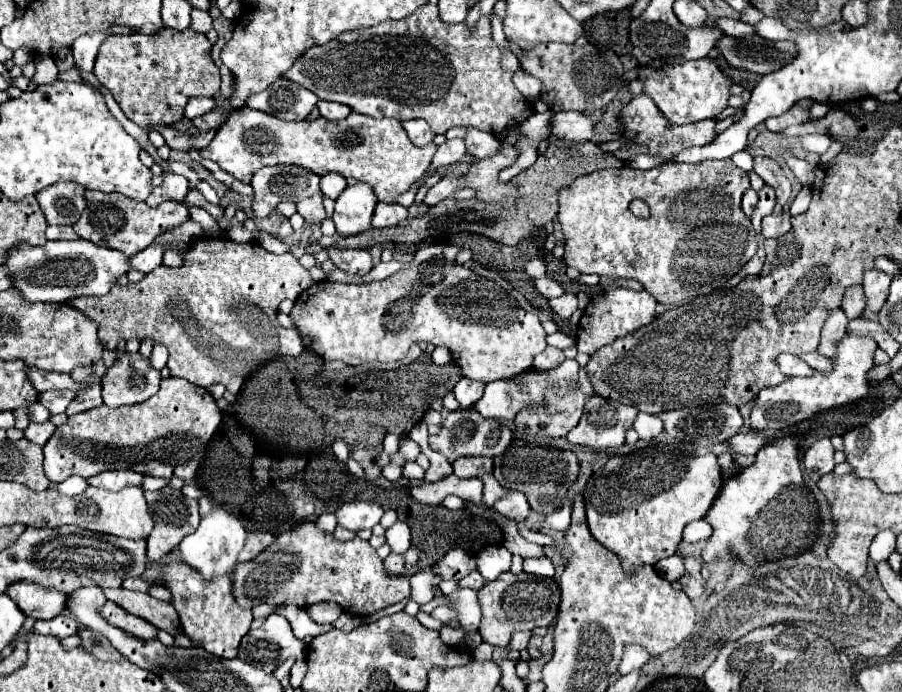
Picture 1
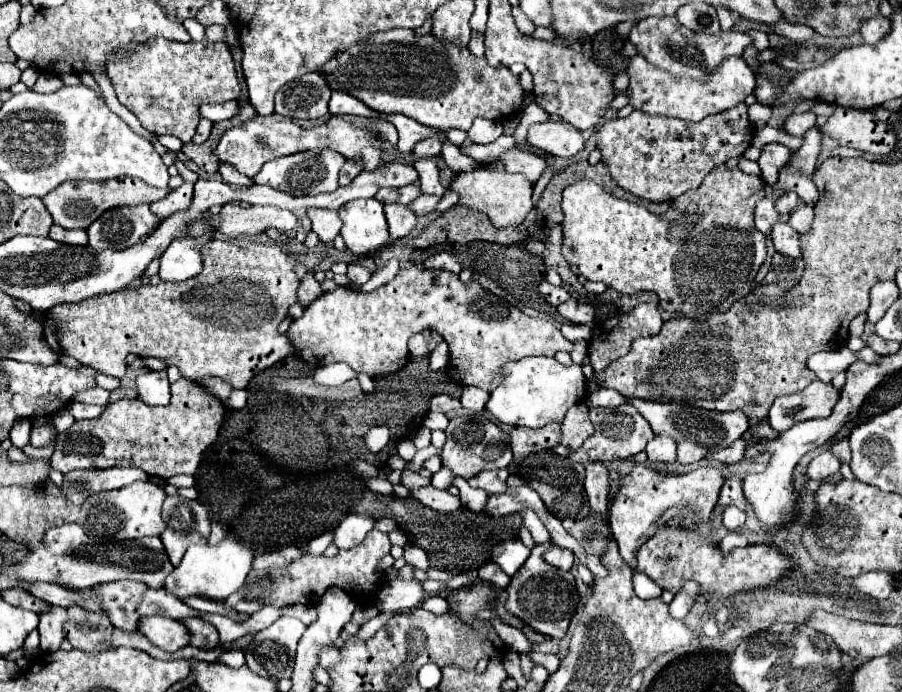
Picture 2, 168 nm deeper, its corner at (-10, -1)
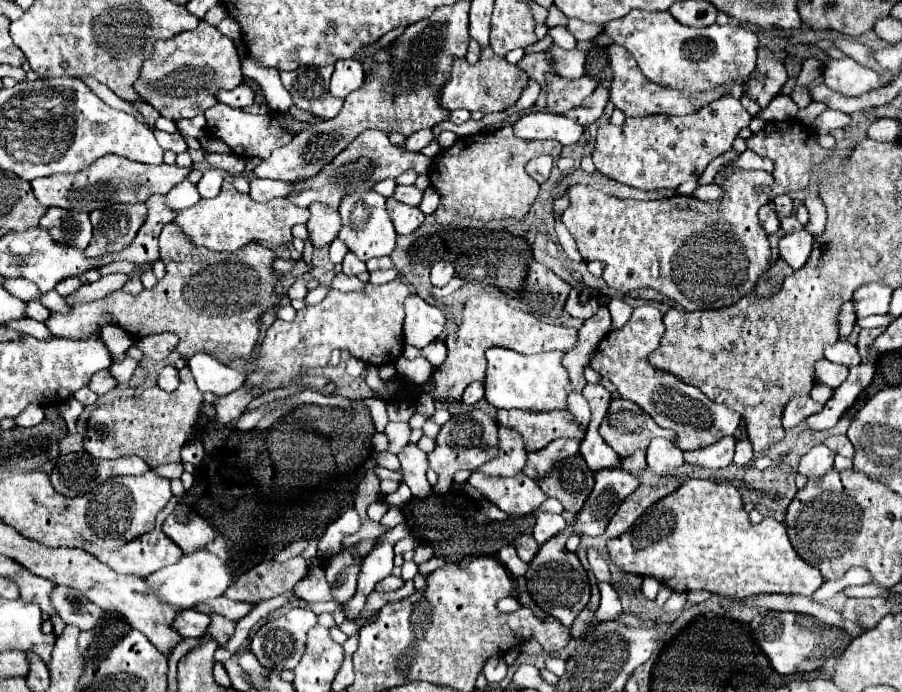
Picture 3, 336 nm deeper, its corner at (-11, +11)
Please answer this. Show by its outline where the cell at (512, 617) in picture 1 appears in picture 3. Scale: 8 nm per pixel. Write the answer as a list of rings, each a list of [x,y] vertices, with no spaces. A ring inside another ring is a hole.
[[[568,526],[566,530],[562,530],[560,534],[556,534],[556,538],[550,538],[548,542],[544,542],[540,546],[540,550],[536,552],[536,556],[532,558],[528,572],[526,572],[526,586],[528,592],[532,596],[532,600],[548,614],[554,616],[556,620],[560,620],[564,626],[572,626],[574,618],[580,614],[580,610],[588,604],[590,600],[590,584],[588,584],[588,576],[580,564],[580,560],[576,558],[576,554],[566,550],[566,540],[572,534],[572,526]]]

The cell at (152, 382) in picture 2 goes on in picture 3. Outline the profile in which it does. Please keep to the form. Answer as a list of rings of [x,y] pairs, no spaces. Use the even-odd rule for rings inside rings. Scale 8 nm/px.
[[[164,366],[158,374],[158,386],[166,392],[172,392],[178,388],[178,370],[174,366]]]

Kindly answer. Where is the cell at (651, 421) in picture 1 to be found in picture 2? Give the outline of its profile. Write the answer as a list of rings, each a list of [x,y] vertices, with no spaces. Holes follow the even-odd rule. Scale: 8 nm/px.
[[[655,436],[647,444],[647,458],[649,462],[661,462],[661,464],[673,464],[677,462],[677,450],[673,438],[667,436]]]

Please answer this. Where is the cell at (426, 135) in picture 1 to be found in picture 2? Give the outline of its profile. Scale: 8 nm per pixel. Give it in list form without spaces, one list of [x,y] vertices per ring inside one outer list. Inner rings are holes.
[[[427,138],[427,140],[421,140],[415,148],[413,148],[413,154],[417,158],[429,158],[429,156],[439,156],[441,152],[441,142],[435,140],[435,138]]]

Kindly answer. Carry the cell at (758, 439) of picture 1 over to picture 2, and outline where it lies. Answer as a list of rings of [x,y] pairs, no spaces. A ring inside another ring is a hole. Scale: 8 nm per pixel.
[[[739,438],[739,440],[733,442],[731,446],[719,450],[719,452],[713,452],[713,454],[709,454],[707,458],[709,458],[709,460],[717,460],[717,462],[721,462],[721,464],[735,464],[735,462],[739,462],[739,460],[743,458],[743,452],[745,452],[745,440]]]

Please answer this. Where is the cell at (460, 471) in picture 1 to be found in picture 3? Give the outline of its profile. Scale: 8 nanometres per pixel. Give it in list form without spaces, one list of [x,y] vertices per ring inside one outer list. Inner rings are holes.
[[[472,472],[468,484],[480,490],[500,510],[520,516],[532,514],[548,498],[540,490],[538,482],[524,474],[516,474],[512,478],[486,478],[486,474]]]

